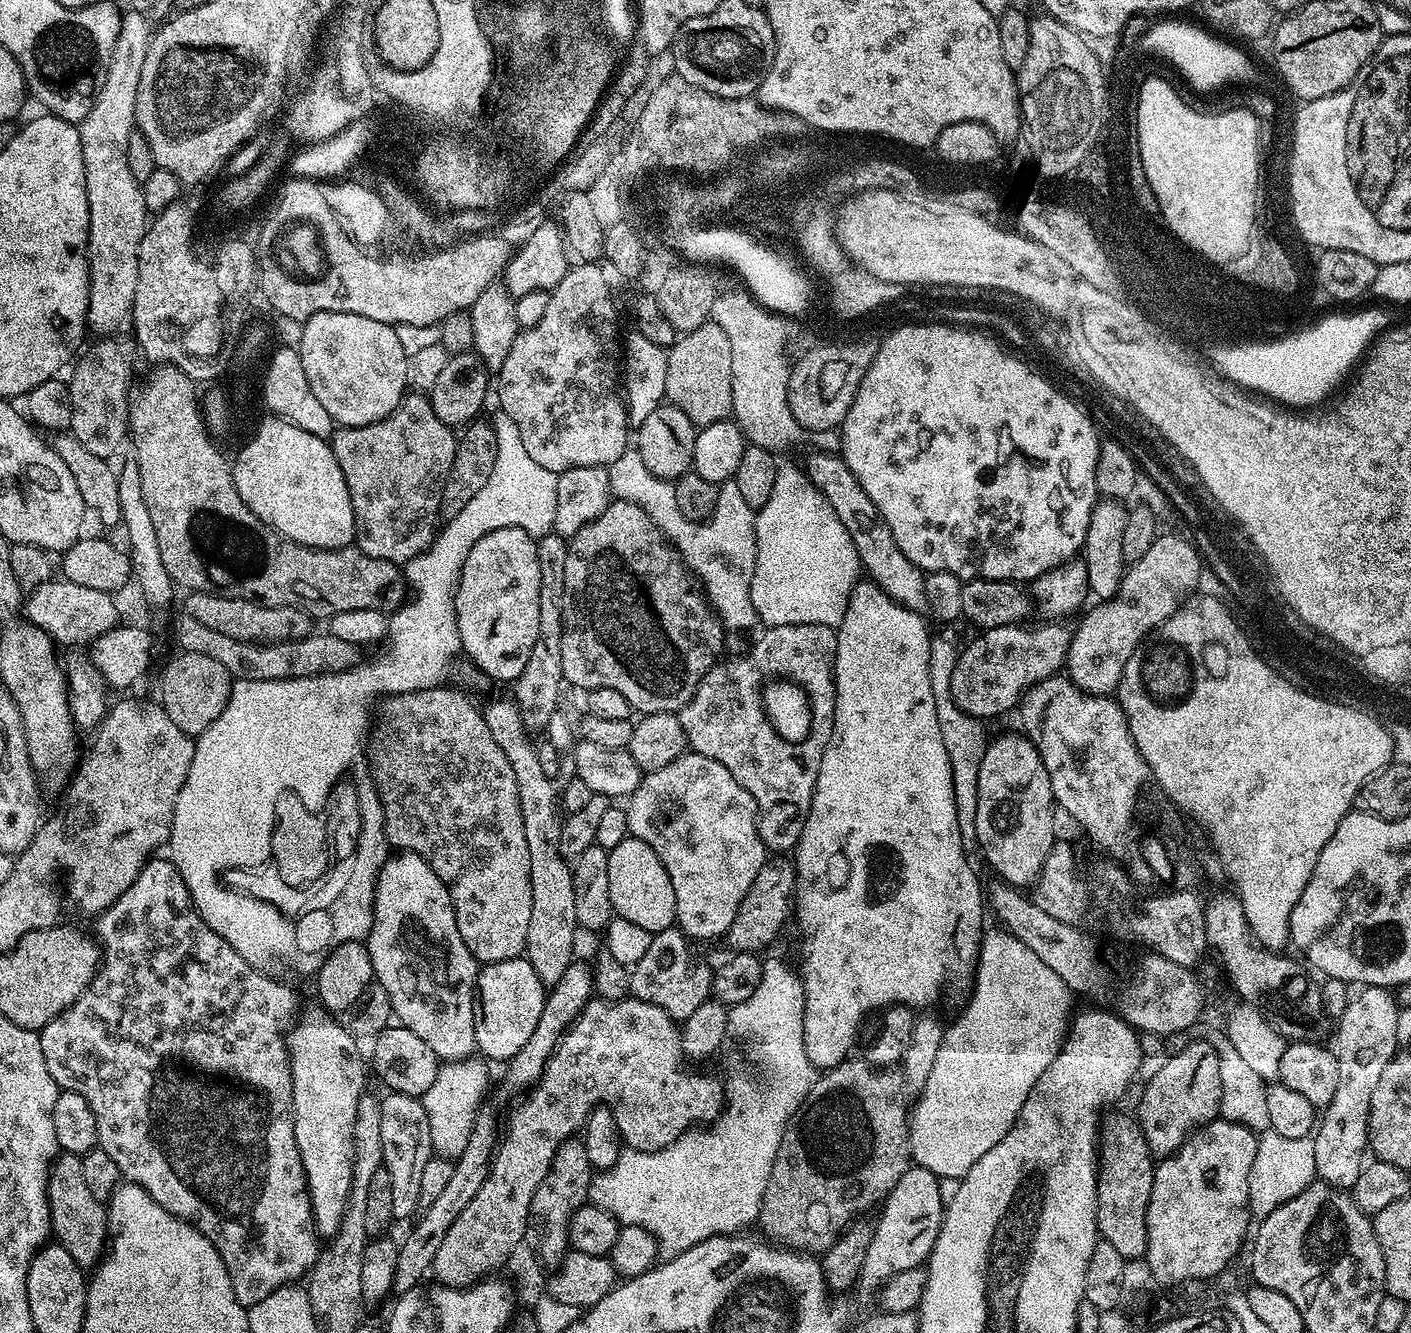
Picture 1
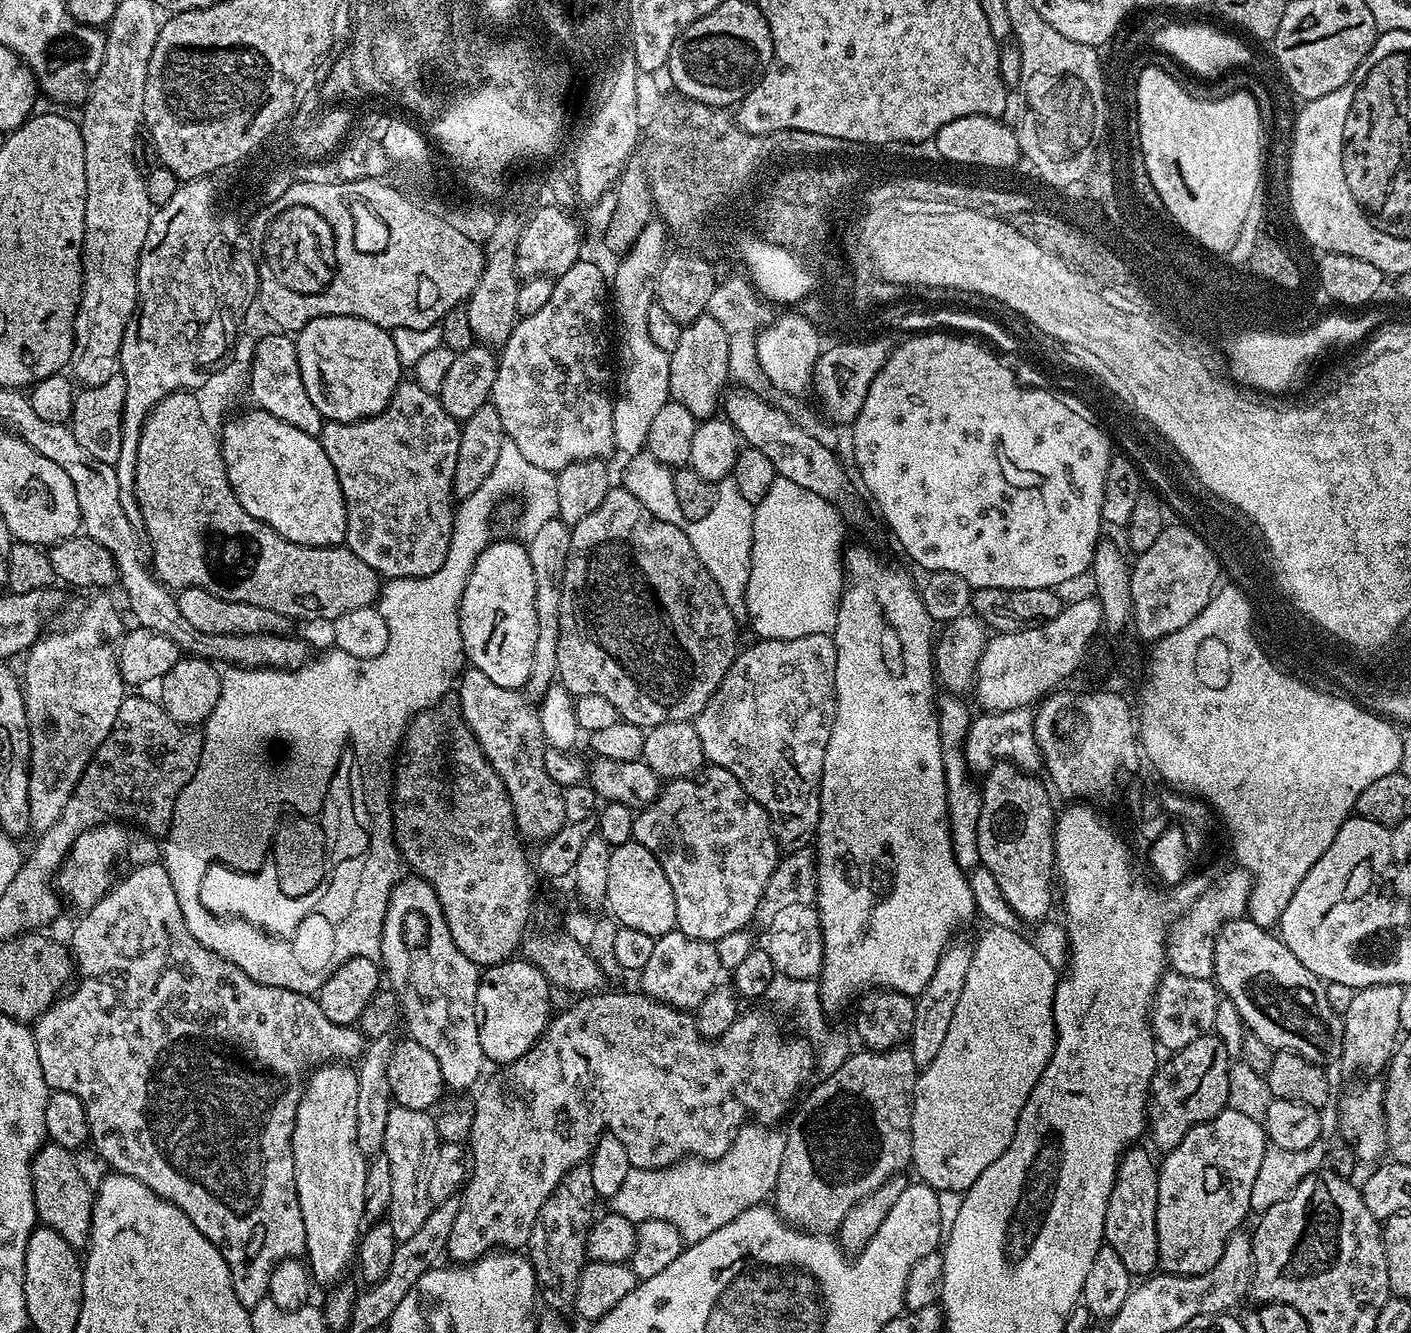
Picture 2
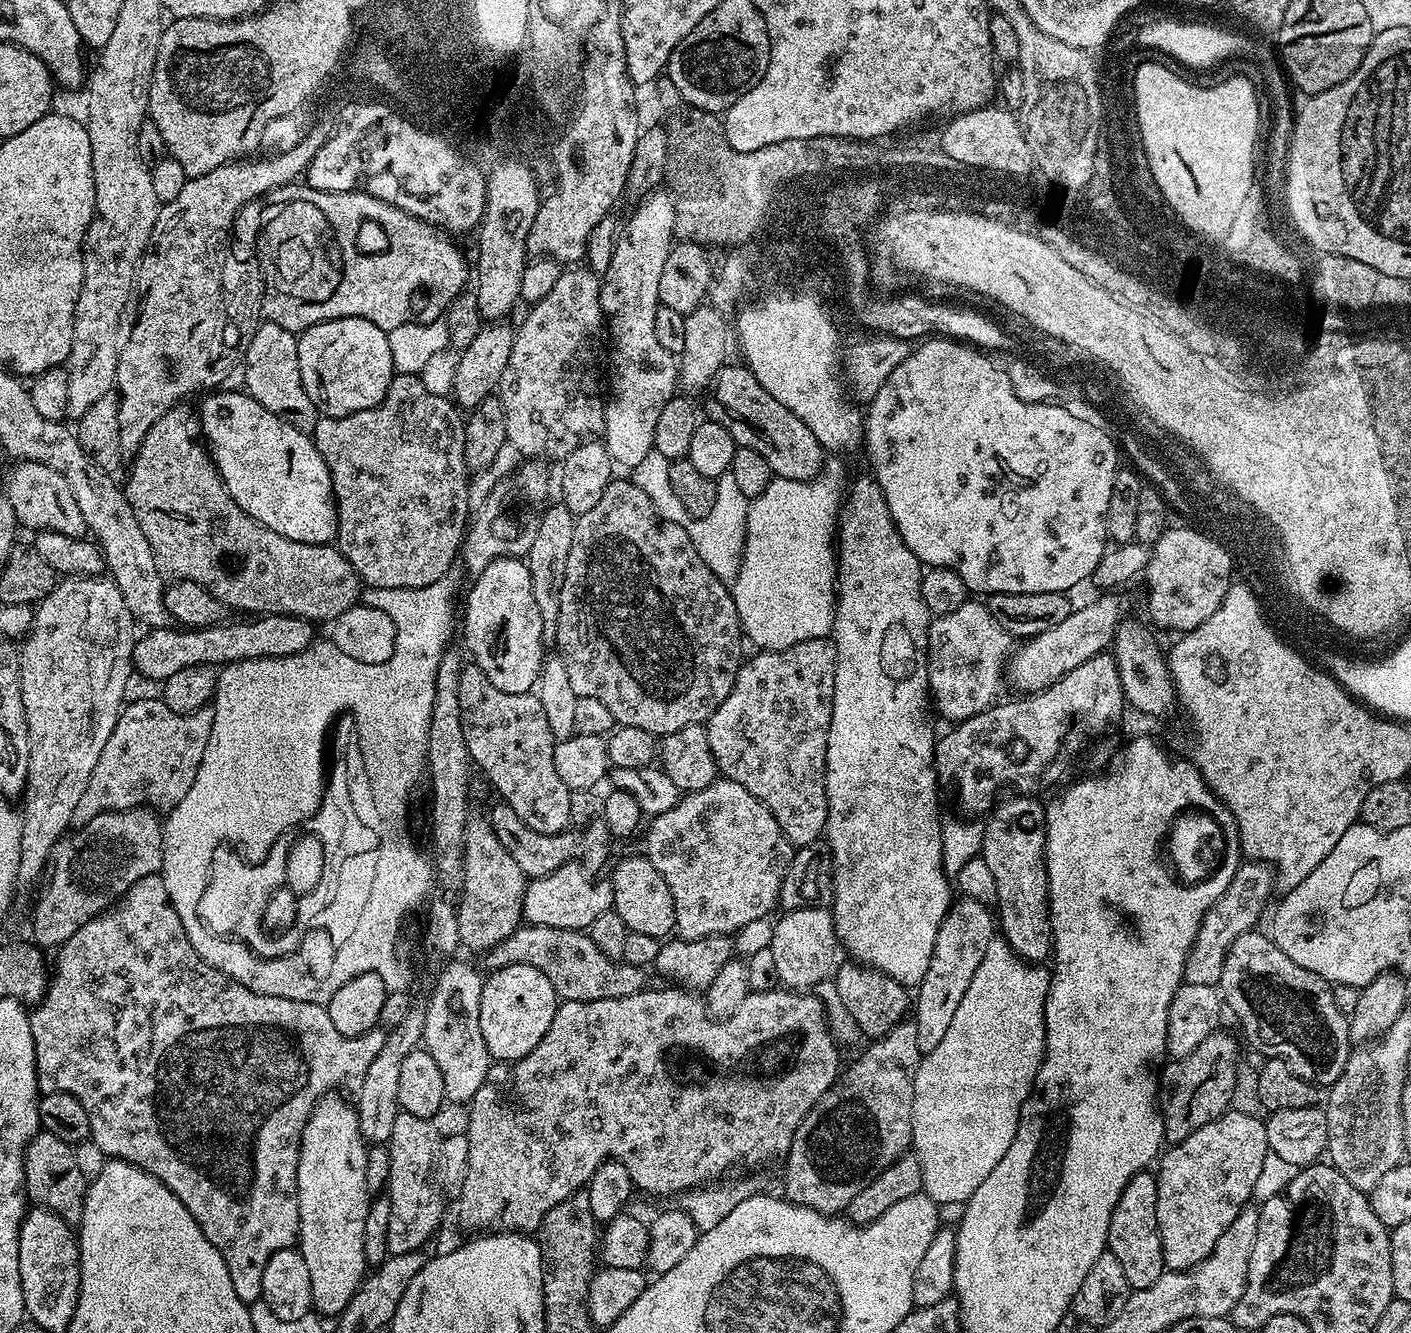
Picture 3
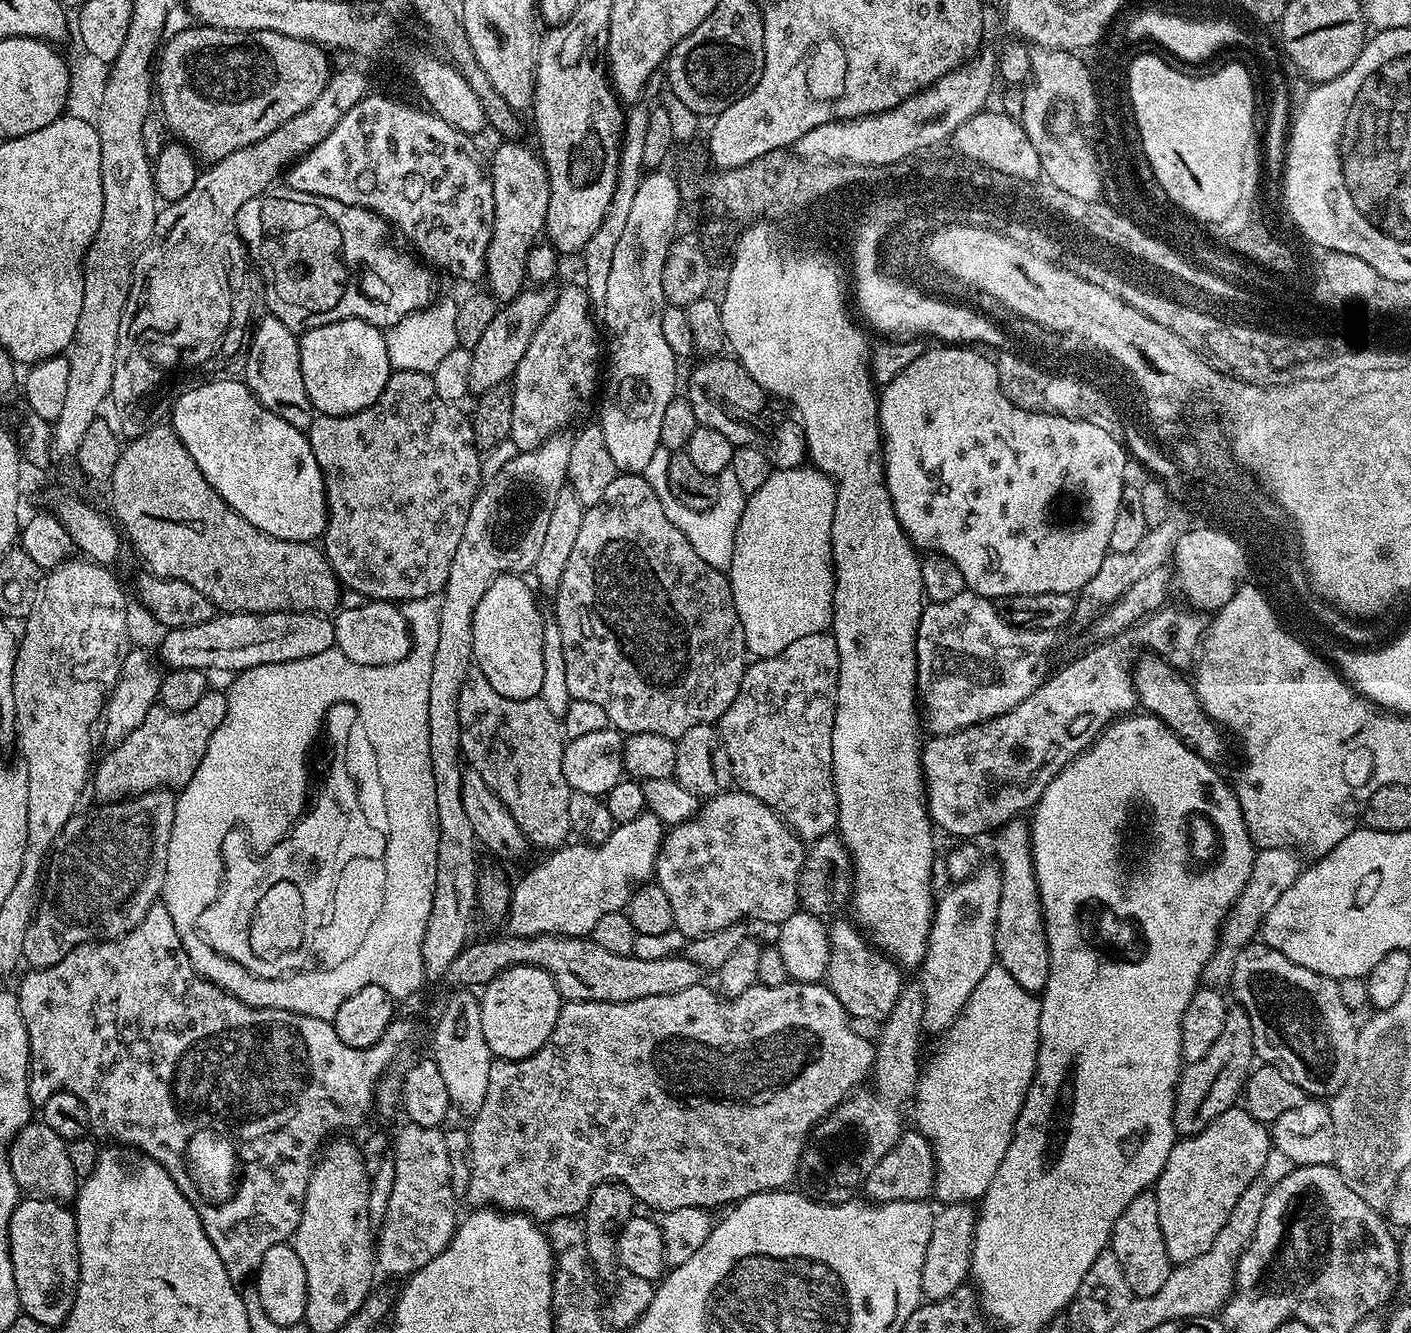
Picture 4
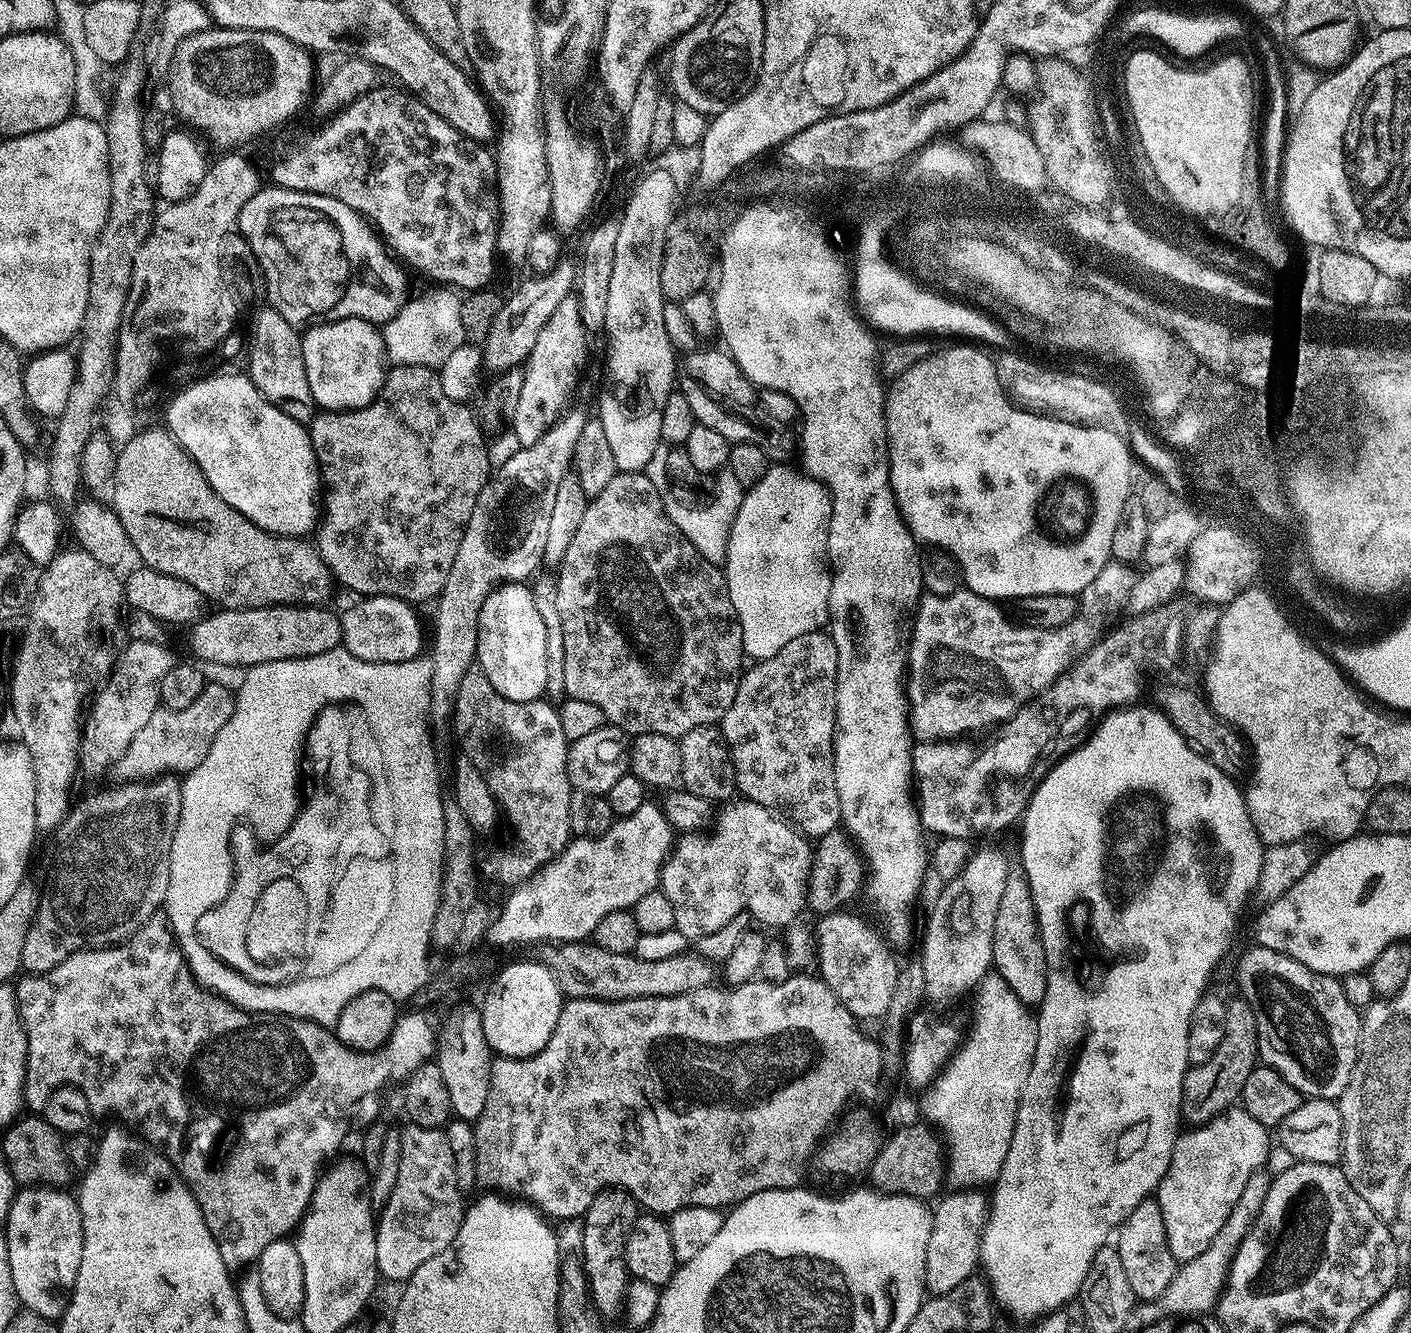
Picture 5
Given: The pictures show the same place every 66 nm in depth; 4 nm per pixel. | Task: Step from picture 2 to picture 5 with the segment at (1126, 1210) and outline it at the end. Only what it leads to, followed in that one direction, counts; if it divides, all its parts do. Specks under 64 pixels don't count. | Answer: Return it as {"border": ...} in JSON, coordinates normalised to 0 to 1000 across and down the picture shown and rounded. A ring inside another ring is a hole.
{"border":[[[814,899],[804,905],[804,911],[801,911],[801,914],[798,914],[793,920],[790,935],[792,938],[792,944],[795,944],[797,955],[806,976],[819,975],[828,967],[835,947],[832,941],[829,941],[829,935],[826,932],[826,917],[824,917],[824,908],[819,899]]]}

